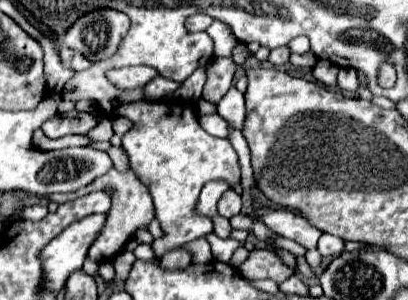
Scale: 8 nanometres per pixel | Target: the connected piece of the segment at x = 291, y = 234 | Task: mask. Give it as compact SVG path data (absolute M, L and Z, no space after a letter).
M259 206L257 214L261 222L277 232L283 238L291 238L307 248L307 262L311 268L317 268L321 264L321 254L317 252L317 240L321 236L321 230L315 230L301 214L295 214L291 210L261 210Z

